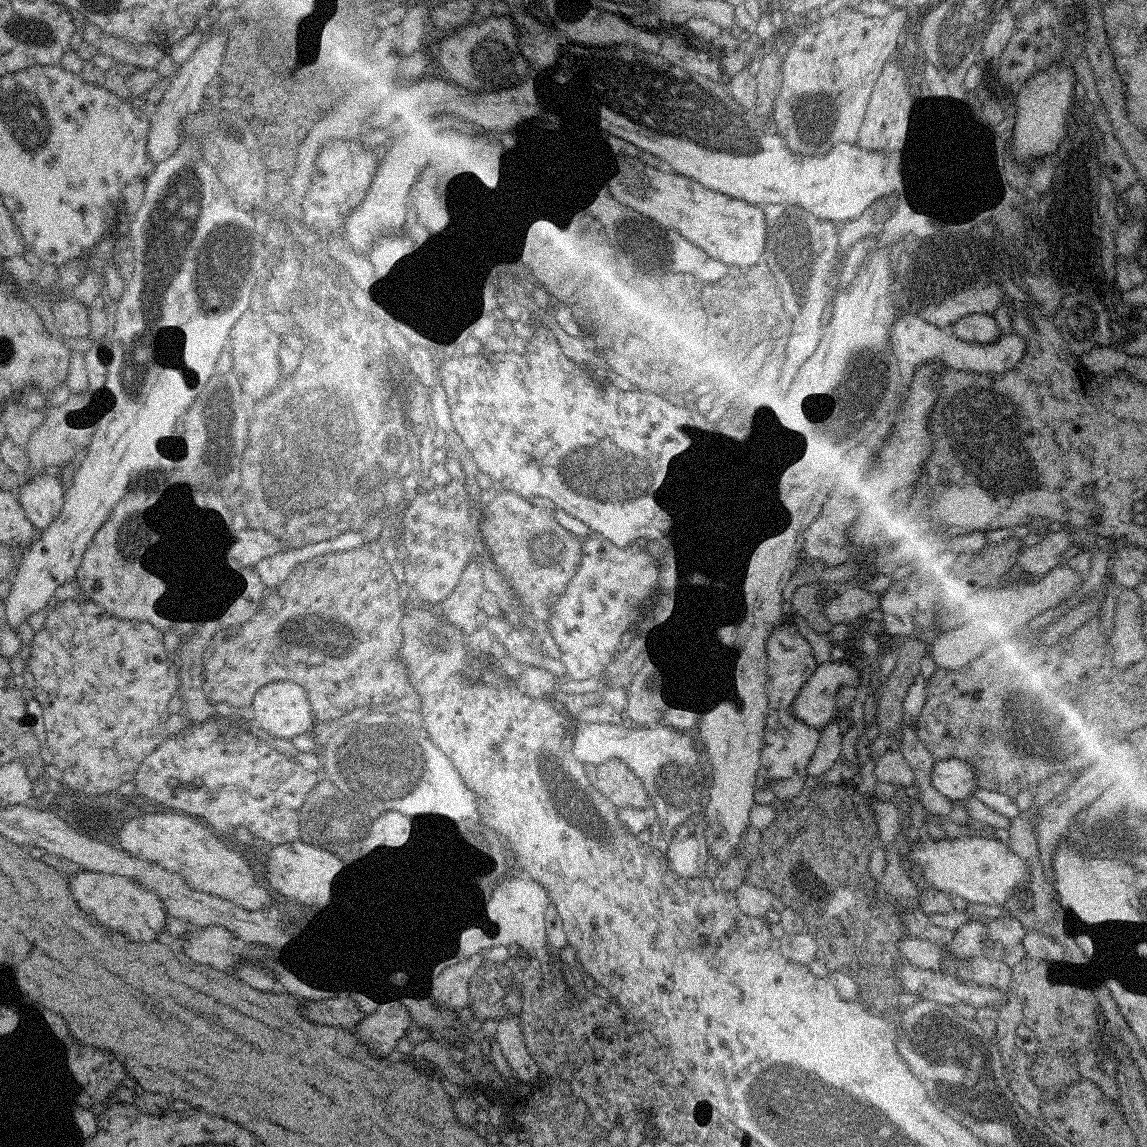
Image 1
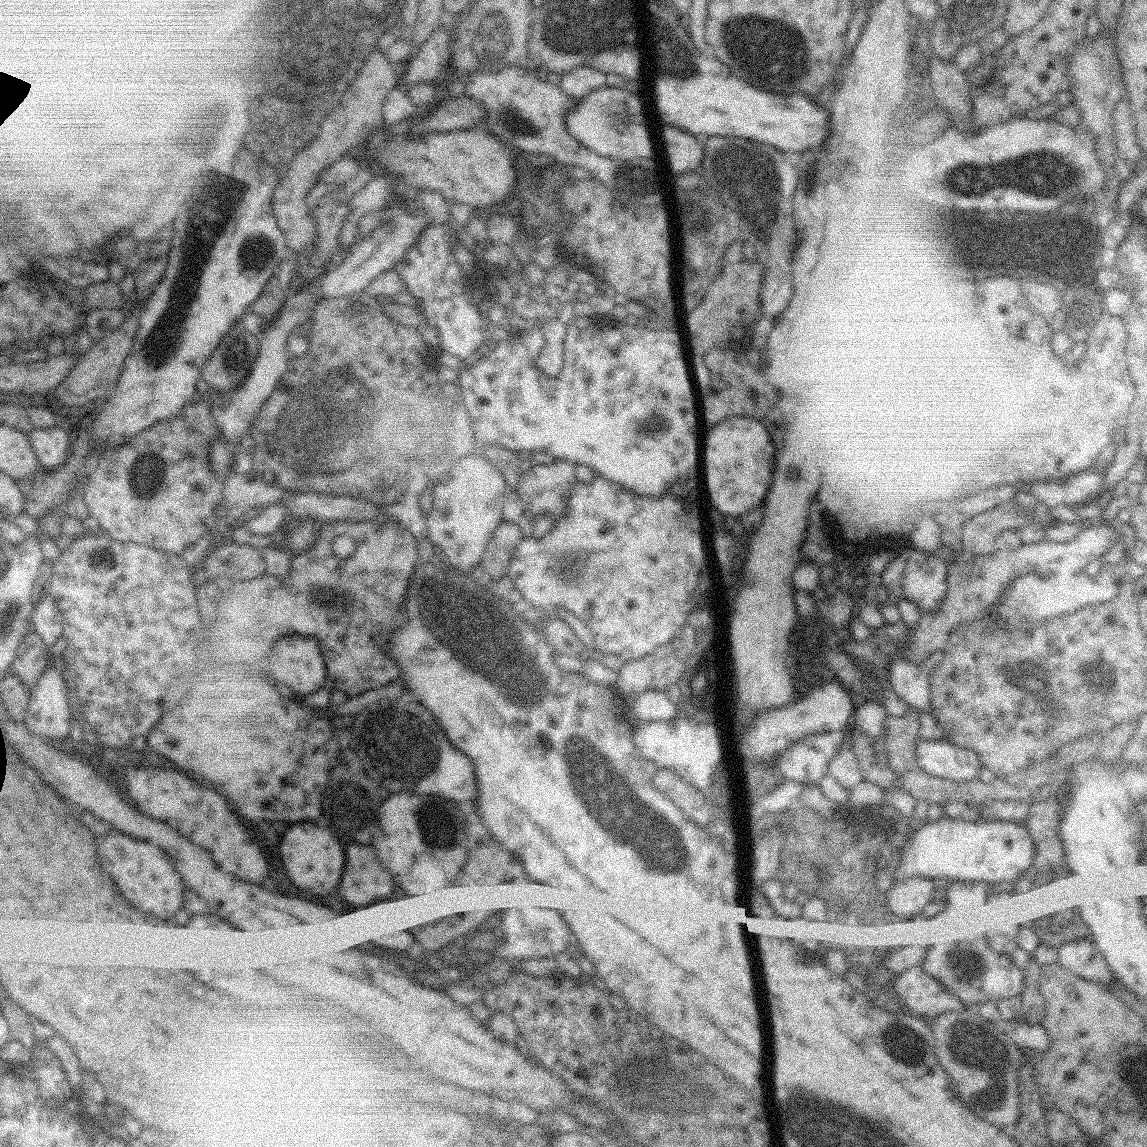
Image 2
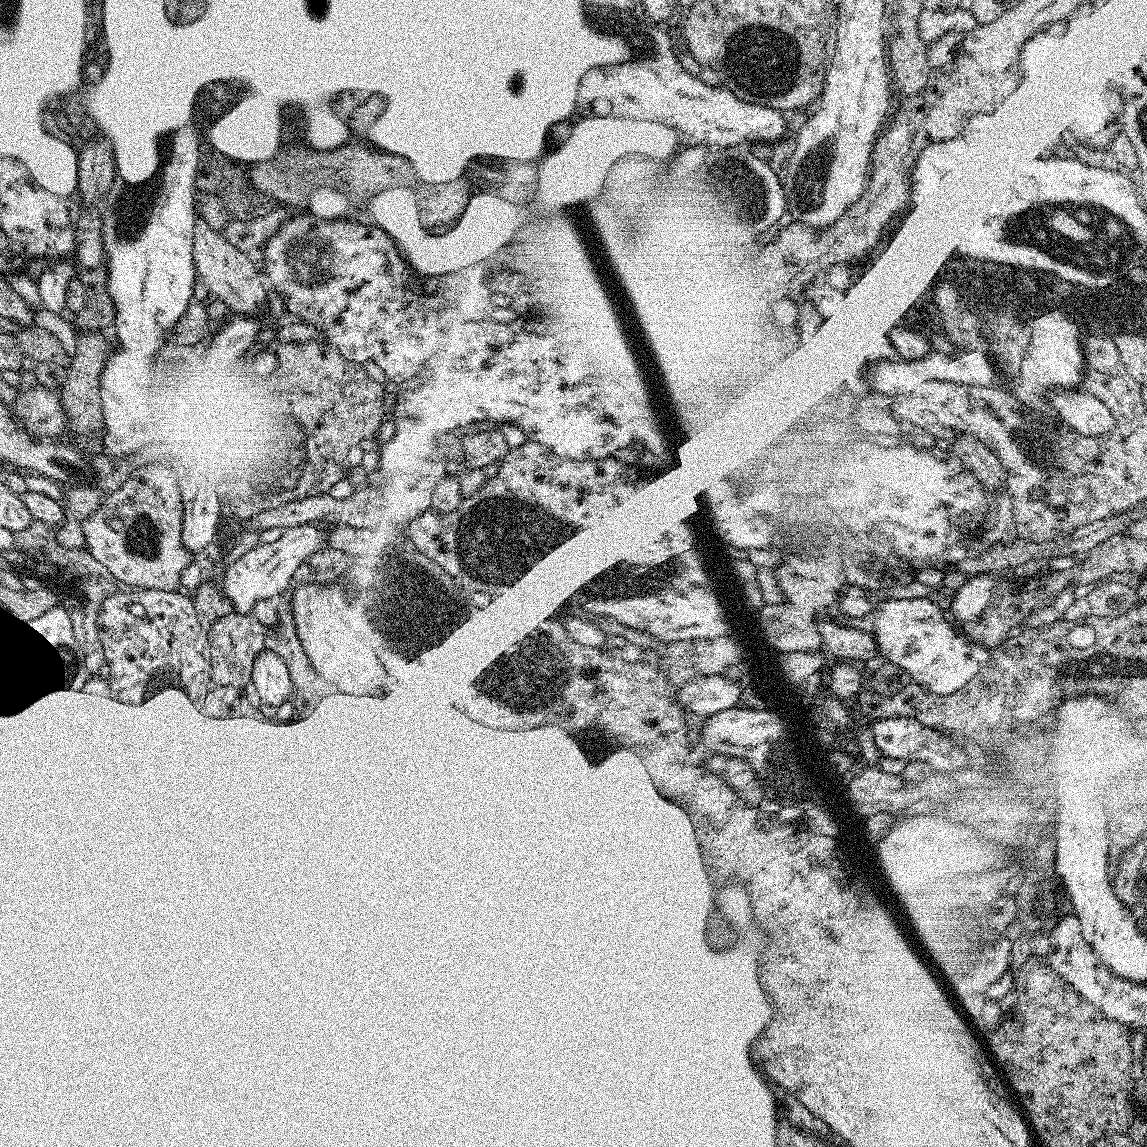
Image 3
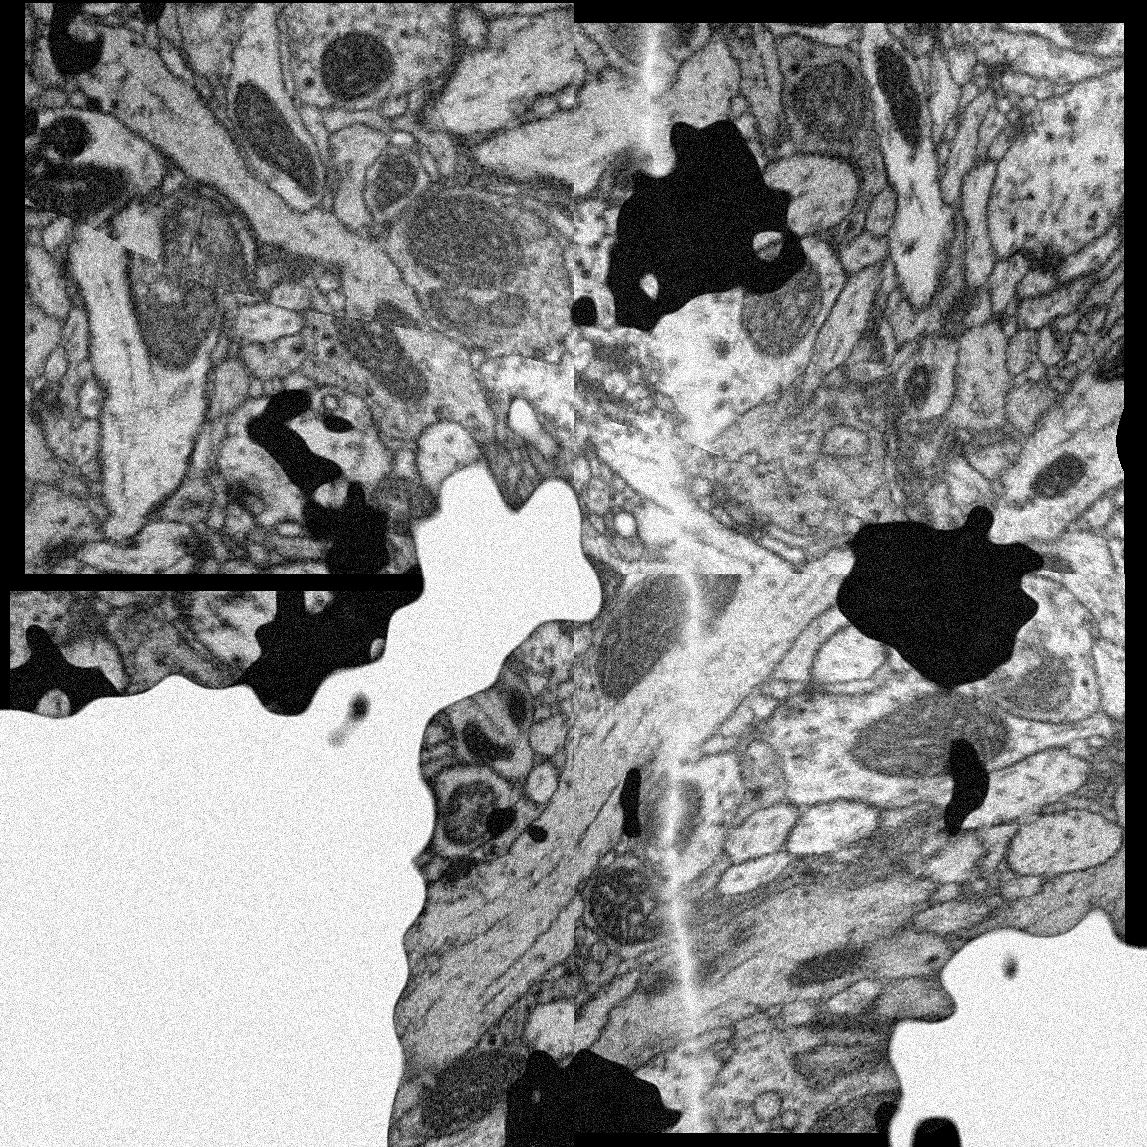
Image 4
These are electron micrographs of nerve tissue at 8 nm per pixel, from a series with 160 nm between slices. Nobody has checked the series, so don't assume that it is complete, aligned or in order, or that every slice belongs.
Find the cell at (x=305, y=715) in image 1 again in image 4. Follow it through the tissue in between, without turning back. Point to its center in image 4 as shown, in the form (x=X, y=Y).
(x=850, y=656)

